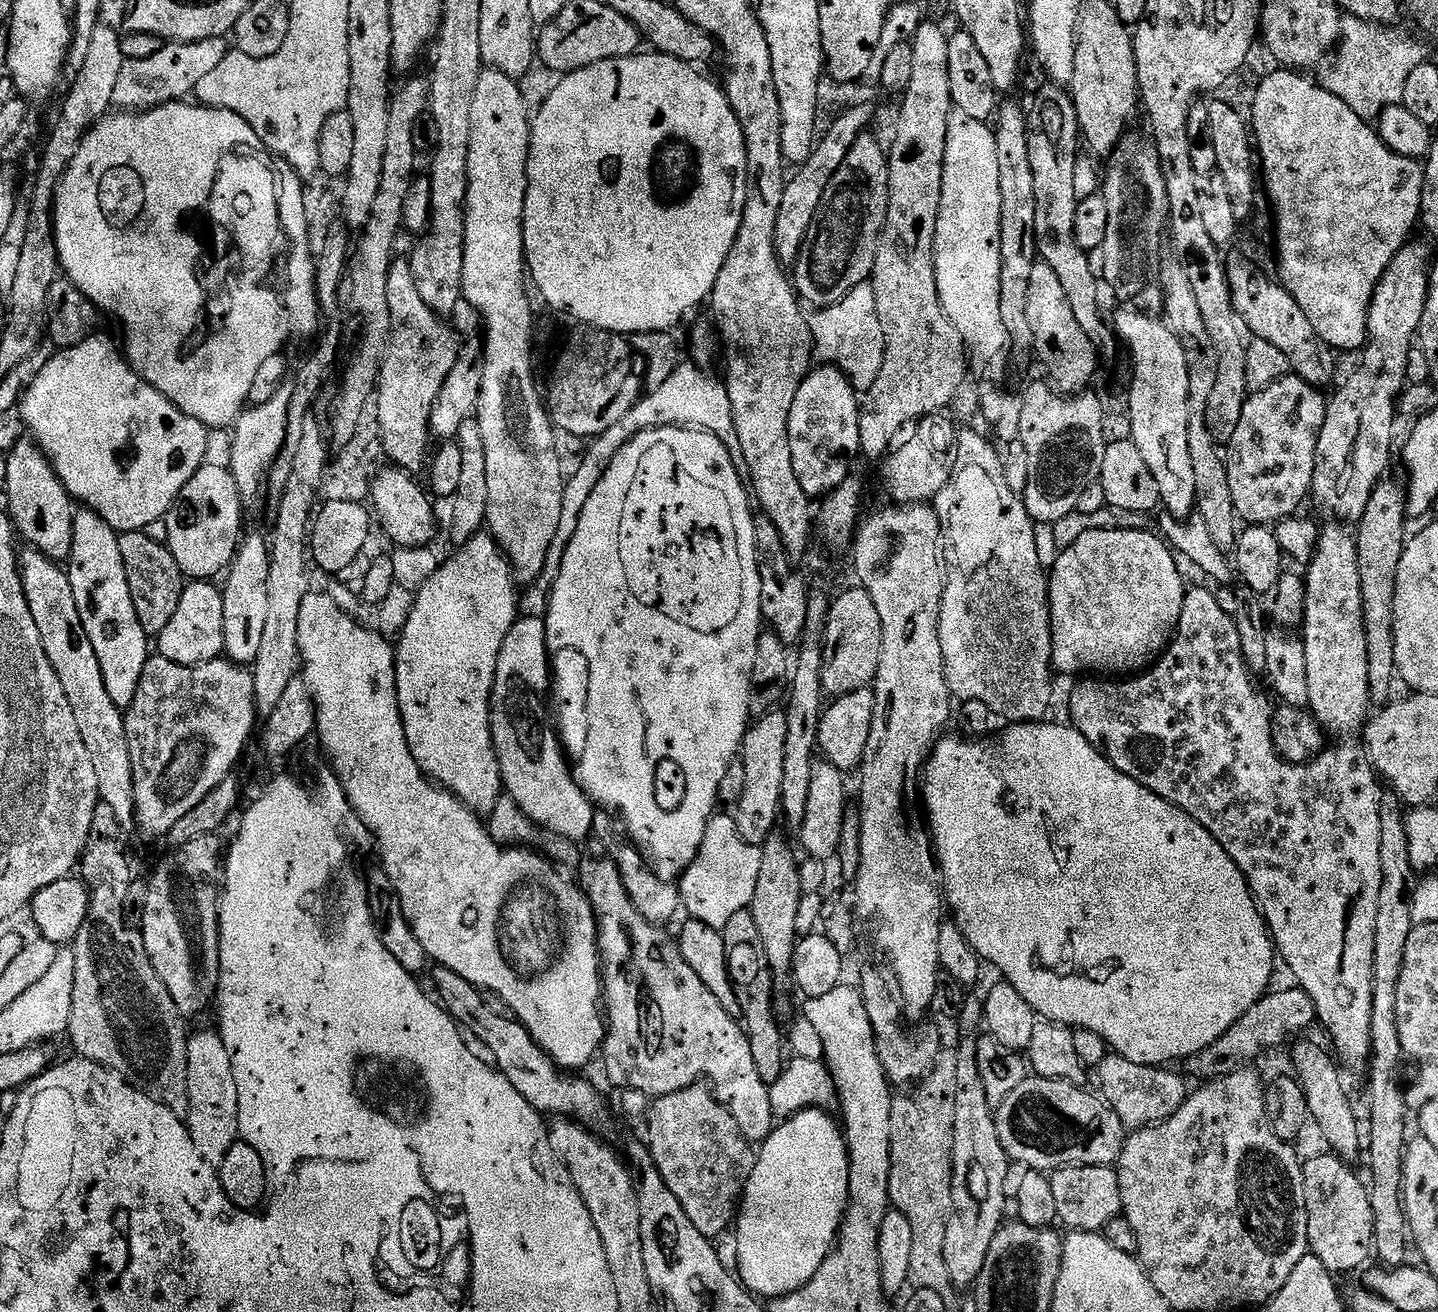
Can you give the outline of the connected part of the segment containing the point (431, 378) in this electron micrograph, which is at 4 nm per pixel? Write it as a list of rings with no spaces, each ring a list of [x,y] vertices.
[[[393,263],[386,282],[386,298],[390,301],[392,337],[388,339],[388,353],[382,362],[380,383],[374,393],[384,456],[409,474],[423,473],[430,460],[431,411],[459,358],[462,344],[456,341],[455,330],[444,325],[445,317],[422,298],[411,263]]]

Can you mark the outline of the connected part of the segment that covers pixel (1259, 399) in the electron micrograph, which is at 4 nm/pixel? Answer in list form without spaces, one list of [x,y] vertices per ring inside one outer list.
[[[1287,374],[1273,379],[1269,388],[1253,391],[1242,406],[1242,418],[1230,445],[1232,457],[1227,457],[1230,494],[1234,497],[1237,517],[1248,526],[1276,526],[1280,521],[1295,517],[1304,499],[1309,499],[1316,469],[1316,451],[1322,426],[1326,422],[1329,401],[1319,387],[1308,384],[1302,377]]]

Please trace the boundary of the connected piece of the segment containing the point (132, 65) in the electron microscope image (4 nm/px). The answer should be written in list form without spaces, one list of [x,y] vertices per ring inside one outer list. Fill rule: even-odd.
[[[219,36],[190,44],[168,42],[160,47],[158,54],[150,54],[150,58],[125,60],[114,89],[113,105],[117,109],[139,114],[149,112],[151,108],[161,108],[163,104],[183,101],[195,93],[198,82],[202,82],[210,70],[217,68],[218,62],[226,58],[229,50],[229,41]]]

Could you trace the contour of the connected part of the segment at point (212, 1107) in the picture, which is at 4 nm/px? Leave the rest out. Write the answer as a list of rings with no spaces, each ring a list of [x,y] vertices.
[[[193,1031],[188,1037],[188,1115],[186,1117],[188,1133],[192,1139],[192,1146],[198,1150],[200,1157],[213,1166],[219,1166],[226,1158],[232,1144],[237,1143],[240,1135],[238,1126],[238,1086],[234,1086],[234,1070],[230,1066],[230,1054],[226,1054],[226,1042],[222,1042],[219,1031],[213,1032],[196,1032]]]

